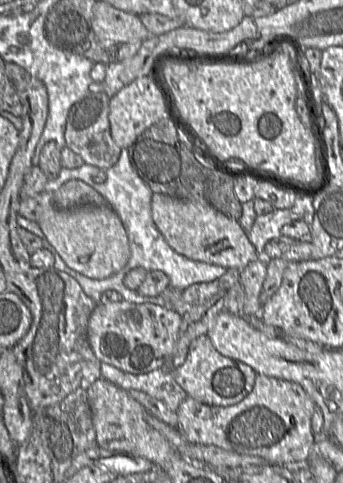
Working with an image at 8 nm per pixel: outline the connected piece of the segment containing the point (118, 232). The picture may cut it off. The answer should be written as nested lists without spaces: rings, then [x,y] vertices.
[[[110,206],[45,211],[38,224],[65,264],[90,279],[102,280],[116,274],[130,258],[126,230]]]

